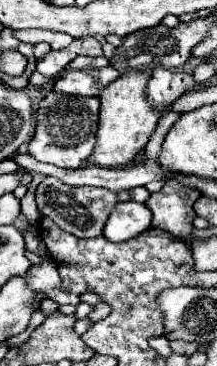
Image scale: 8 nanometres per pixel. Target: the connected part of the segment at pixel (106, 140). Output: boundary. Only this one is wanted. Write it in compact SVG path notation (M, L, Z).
M132 71L132 73L124 73L120 79L112 81L110 85L106 85L98 99L100 99L100 121L98 121L98 133L96 133L96 149L92 151L90 155L90 163L92 165L100 165L100 167L120 167L120 165L128 165L132 163L146 147L158 119L160 119L160 113L152 111L148 101L146 101L146 89L147 82L150 76L147 73L140 73L140 71Z

